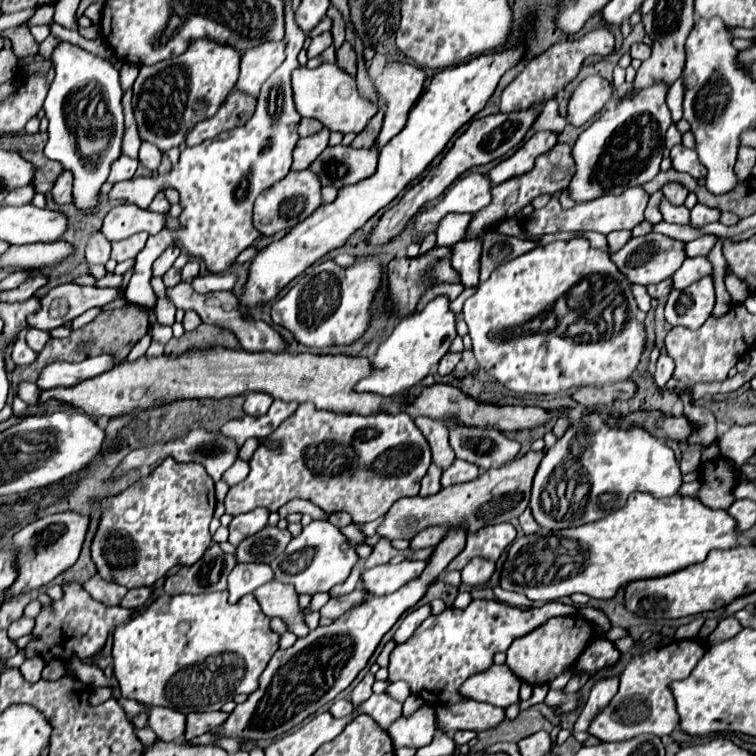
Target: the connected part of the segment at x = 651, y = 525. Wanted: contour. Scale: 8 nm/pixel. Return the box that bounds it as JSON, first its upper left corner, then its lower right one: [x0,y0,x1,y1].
[499,492,739,602]

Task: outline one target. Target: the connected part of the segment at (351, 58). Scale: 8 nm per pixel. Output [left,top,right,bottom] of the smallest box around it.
[335,42,357,76]

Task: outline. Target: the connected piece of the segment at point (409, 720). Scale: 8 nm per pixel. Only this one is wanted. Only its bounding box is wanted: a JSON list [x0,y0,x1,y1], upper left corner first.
[389,704,435,748]

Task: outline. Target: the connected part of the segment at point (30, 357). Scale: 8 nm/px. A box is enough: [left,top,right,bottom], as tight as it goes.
[12,326,37,366]

